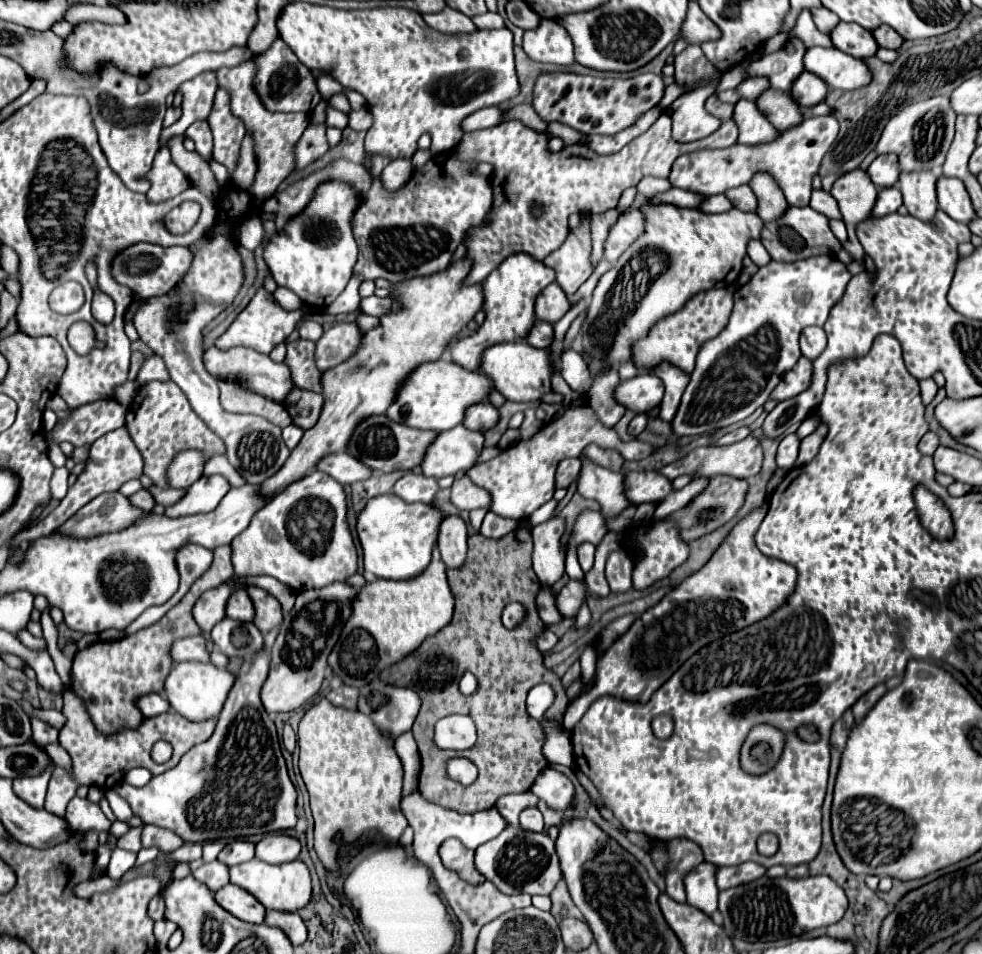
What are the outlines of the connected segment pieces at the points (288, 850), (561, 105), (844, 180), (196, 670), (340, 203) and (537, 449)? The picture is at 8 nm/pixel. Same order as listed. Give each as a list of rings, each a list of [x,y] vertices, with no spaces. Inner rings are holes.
[[[269,833],[255,845],[255,857],[265,863],[287,863],[299,857],[301,845],[297,839],[283,833]]]
[[[674,42],[647,65],[627,73],[600,72],[587,67],[577,69],[576,73],[541,73],[533,87],[531,105],[545,123],[559,121],[585,135],[615,135],[635,125],[635,121],[643,113],[647,113],[661,101],[665,93],[662,68],[673,47]]]
[[[855,169],[833,183],[831,195],[835,197],[847,225],[848,239],[843,247],[853,259],[863,261],[865,252],[856,237],[856,226],[869,217],[877,199],[877,189],[865,171]]]
[[[177,663],[173,665],[171,673],[165,679],[163,685],[163,697],[169,701],[171,709],[179,715],[187,717],[189,721],[203,721],[209,717],[217,717],[221,713],[221,707],[227,699],[229,689],[233,687],[233,675],[227,669],[219,669],[213,663]]]
[[[323,181],[309,205],[291,217],[281,233],[275,233],[263,245],[263,259],[277,285],[291,289],[305,305],[325,309],[347,287],[353,265],[357,261],[357,243],[351,229],[351,219],[359,207],[359,193],[345,181]],[[329,221],[331,225],[323,225]],[[317,239],[317,243],[313,241]]]
[[[589,403],[581,407],[567,409],[559,419],[549,421],[543,425],[531,439],[517,441],[515,445],[501,451],[495,459],[475,465],[467,471],[467,477],[481,489],[489,491],[491,505],[489,511],[511,517],[511,519],[527,519],[535,509],[547,503],[555,493],[555,469],[559,461],[567,457],[579,457],[581,449],[589,443],[597,443],[599,447],[621,447],[623,443],[617,441],[617,433],[597,419],[595,411]]]

